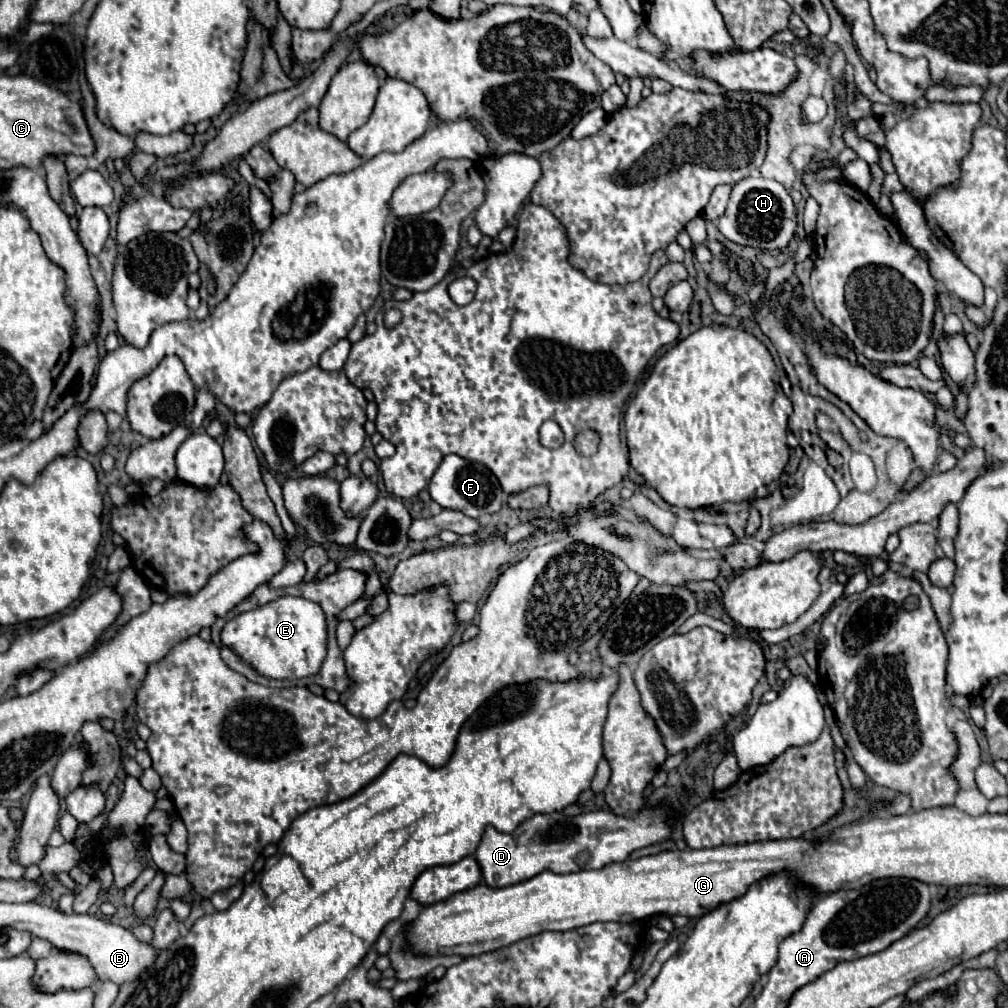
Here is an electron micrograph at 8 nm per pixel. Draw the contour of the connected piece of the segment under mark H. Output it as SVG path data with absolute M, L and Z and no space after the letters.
M753 178L741 180L733 186L731 200L725 214L717 220L721 234L741 246L753 246L759 250L785 250L797 232L795 204L789 192L775 180Z

